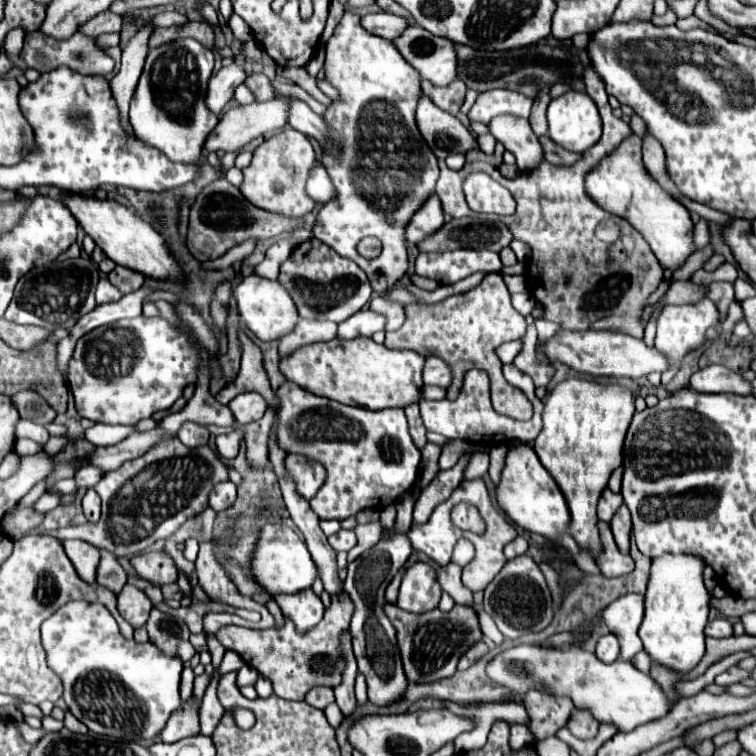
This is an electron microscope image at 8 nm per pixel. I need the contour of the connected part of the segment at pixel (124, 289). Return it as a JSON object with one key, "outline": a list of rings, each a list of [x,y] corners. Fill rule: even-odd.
{"outline":[[[117,265],[117,267],[109,273],[109,281],[111,281],[123,295],[127,295],[127,293],[133,293],[133,291],[137,291],[139,287],[143,287],[145,277],[143,277],[141,273],[137,273],[137,271],[131,271],[131,269],[127,269],[127,267]]]}

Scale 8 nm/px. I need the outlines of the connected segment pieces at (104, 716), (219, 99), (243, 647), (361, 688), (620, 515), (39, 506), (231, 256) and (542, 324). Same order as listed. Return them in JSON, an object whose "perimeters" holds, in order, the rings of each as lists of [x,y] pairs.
{"perimeters":[[[[71,601],[57,609],[41,625],[41,643],[47,653],[47,665],[63,681],[63,699],[67,709],[97,735],[107,735],[115,739],[153,739],[159,735],[167,719],[175,709],[181,707],[179,697],[179,677],[183,663],[177,657],[169,657],[151,641],[137,643],[135,639],[125,639],[119,631],[117,621],[101,603],[91,601]]],[[[239,61],[231,63],[227,67],[221,67],[219,73],[209,79],[207,107],[215,113],[221,113],[225,103],[231,99],[235,87],[241,85],[245,79],[247,79],[247,71]]],[[[343,593],[341,599],[333,597],[333,603],[325,611],[325,617],[307,635],[299,635],[293,623],[287,621],[283,629],[263,629],[263,631],[227,625],[221,631],[217,631],[217,639],[225,649],[239,653],[245,663],[251,663],[253,669],[269,677],[273,681],[275,695],[291,701],[303,701],[305,693],[311,687],[317,685],[335,687],[341,681],[343,661],[341,655],[337,653],[337,639],[339,633],[349,627],[351,613],[353,613],[353,603]]],[[[359,673],[355,679],[355,696],[357,699],[357,703],[359,705],[364,705],[368,701],[367,697],[367,685],[365,676],[361,673]]],[[[625,505],[617,509],[617,513],[611,519],[611,529],[615,535],[615,541],[621,549],[621,553],[629,553],[629,535],[631,535],[631,515]]],[[[45,493],[35,505],[33,505],[33,509],[37,511],[37,513],[47,513],[47,511],[51,511],[51,509],[55,509],[59,505],[59,493],[55,493],[55,495],[51,495],[51,493]]],[[[245,241],[243,245],[233,247],[227,255],[223,255],[223,257],[219,257],[219,259],[215,259],[215,261],[207,261],[205,267],[213,267],[213,269],[229,267],[229,265],[233,265],[235,261],[241,261],[241,259],[245,259],[247,255],[251,255],[253,247],[255,247],[255,241]]],[[[535,319],[535,327],[537,327],[537,333],[539,333],[539,343],[547,343],[549,337],[553,337],[557,331],[557,325],[555,323],[547,323],[547,321],[537,321]]]]}

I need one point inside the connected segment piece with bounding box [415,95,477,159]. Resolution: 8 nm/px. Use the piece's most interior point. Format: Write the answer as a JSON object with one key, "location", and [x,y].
{"location":[444,133]}

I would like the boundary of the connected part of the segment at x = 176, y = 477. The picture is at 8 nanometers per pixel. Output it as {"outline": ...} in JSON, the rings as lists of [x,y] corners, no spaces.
{"outline":[[[177,437],[163,441],[159,445],[153,445],[153,449],[149,449],[145,455],[125,461],[117,471],[103,473],[101,481],[93,487],[103,501],[103,513],[99,523],[87,523],[83,527],[67,527],[59,539],[83,539],[99,549],[111,551],[117,557],[141,553],[157,539],[167,539],[169,535],[173,535],[179,529],[179,525],[183,525],[189,517],[201,513],[207,507],[207,497],[211,489],[221,481],[227,481],[227,467],[213,449],[209,449],[207,445],[189,449]]]}

